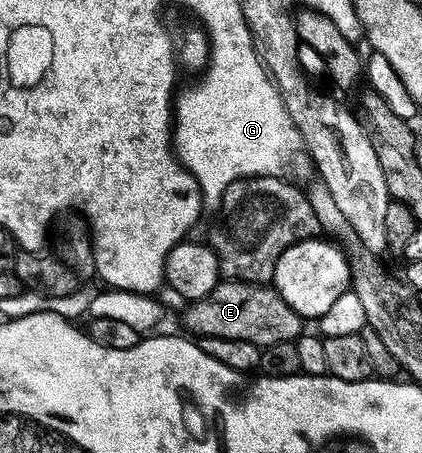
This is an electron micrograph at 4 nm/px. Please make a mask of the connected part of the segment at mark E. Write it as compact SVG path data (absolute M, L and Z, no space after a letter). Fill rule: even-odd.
M220 280L209 296L198 298L182 311L183 322L199 338L224 338L225 340L249 340L260 348L278 342L294 342L304 333L305 322L285 300L267 284Z

